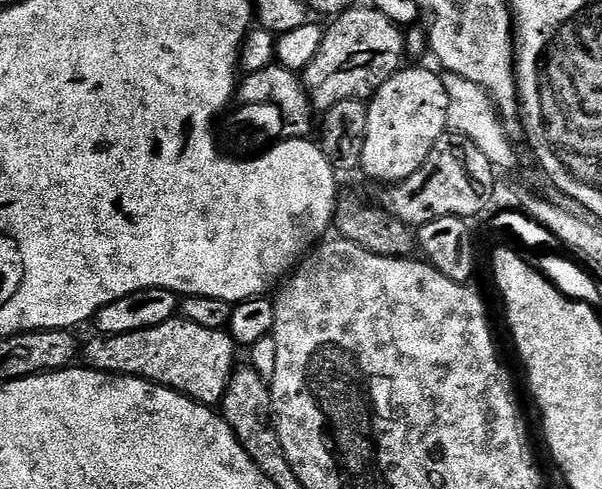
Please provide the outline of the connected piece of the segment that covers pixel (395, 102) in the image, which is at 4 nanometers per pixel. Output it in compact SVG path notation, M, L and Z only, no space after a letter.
M401 67L399 72L387 80L376 91L368 104L368 117L366 118L366 147L362 149L362 162L360 168L372 180L377 180L377 185L393 186L410 178L419 168L422 168L427 155L442 138L442 134L449 131L448 126L448 99L446 86L443 79L435 76L428 68Z

